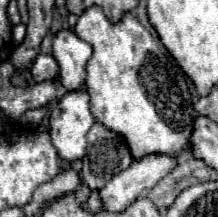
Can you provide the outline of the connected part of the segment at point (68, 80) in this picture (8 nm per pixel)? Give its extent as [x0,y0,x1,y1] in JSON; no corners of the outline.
[54,31,92,91]

